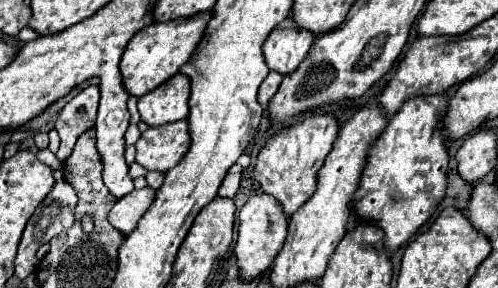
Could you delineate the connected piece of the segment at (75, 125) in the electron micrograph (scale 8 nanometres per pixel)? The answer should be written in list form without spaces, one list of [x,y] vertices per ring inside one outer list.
[[[87,85],[61,109],[55,121],[55,129],[59,131],[61,137],[57,159],[65,161],[71,155],[77,137],[95,125],[93,117],[97,113],[97,105],[99,105],[99,87]]]

